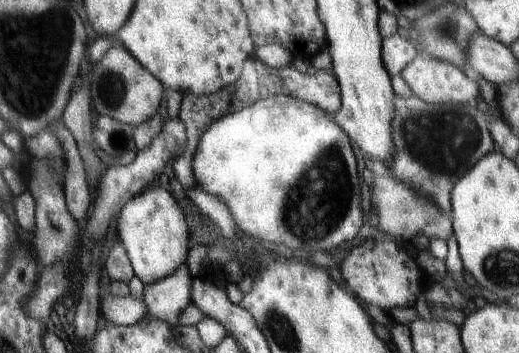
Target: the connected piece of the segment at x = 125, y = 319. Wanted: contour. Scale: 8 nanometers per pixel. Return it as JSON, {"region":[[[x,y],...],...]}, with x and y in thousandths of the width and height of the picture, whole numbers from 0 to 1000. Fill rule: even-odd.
{"region":[[[216,833],[204,839],[193,861],[193,887],[220,921],[264,921],[277,895],[291,898],[279,844],[266,850],[258,836],[233,841]]]}

